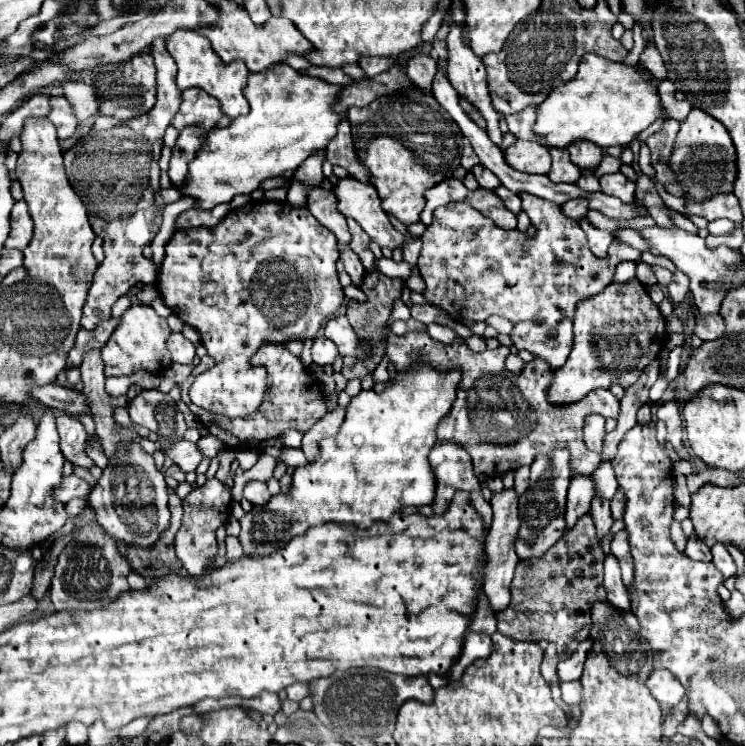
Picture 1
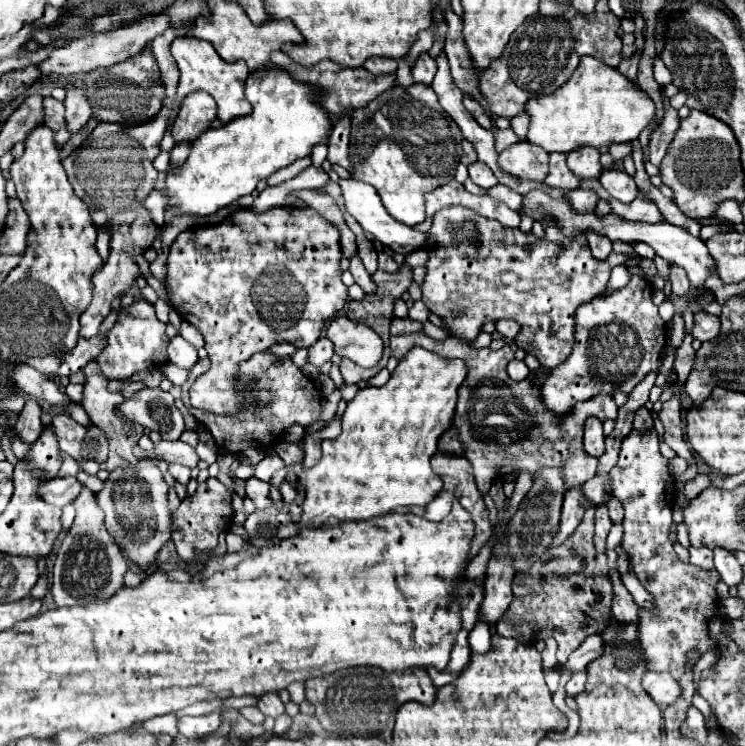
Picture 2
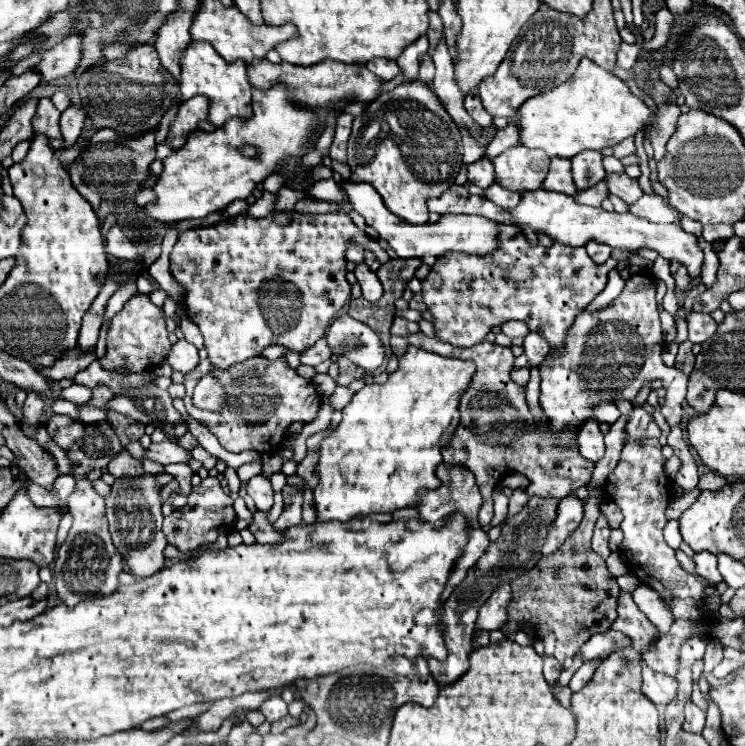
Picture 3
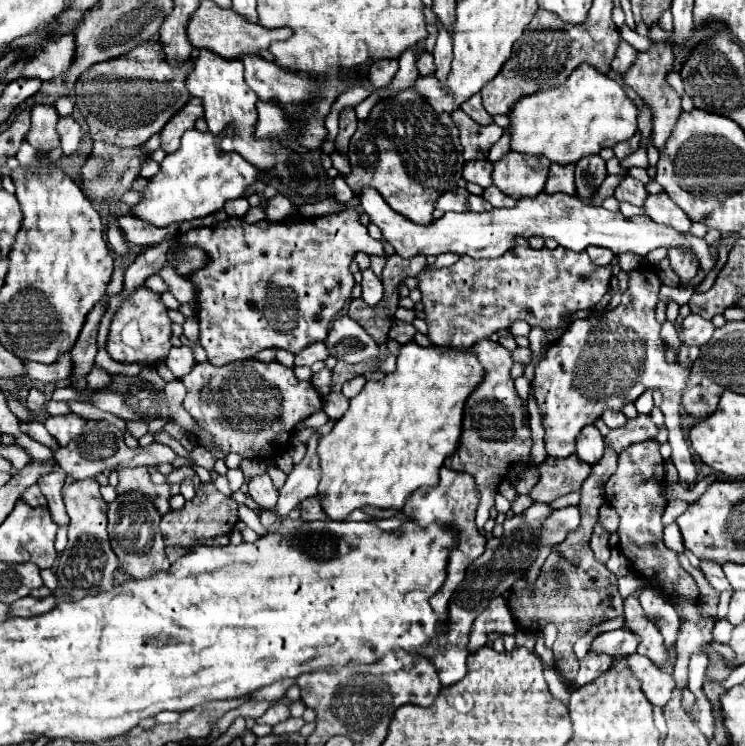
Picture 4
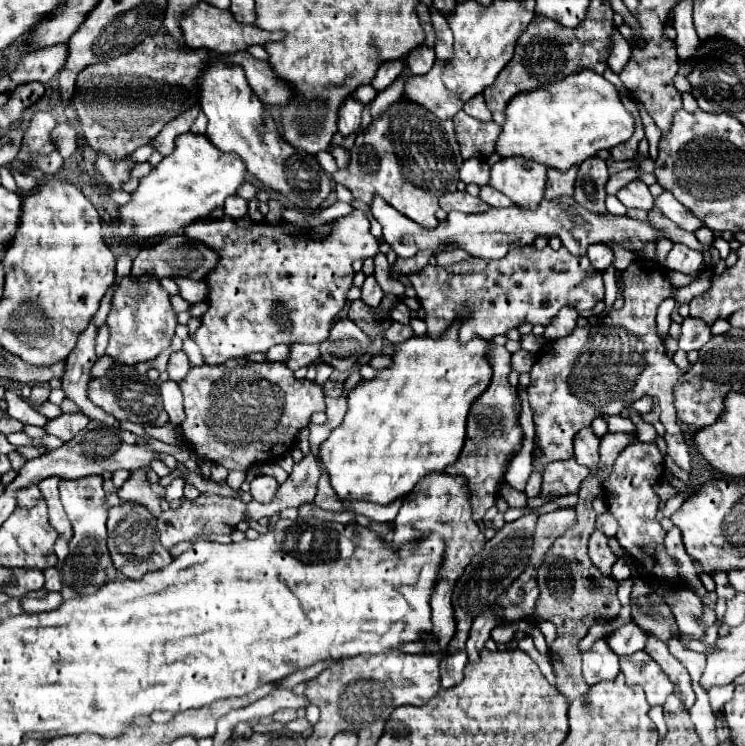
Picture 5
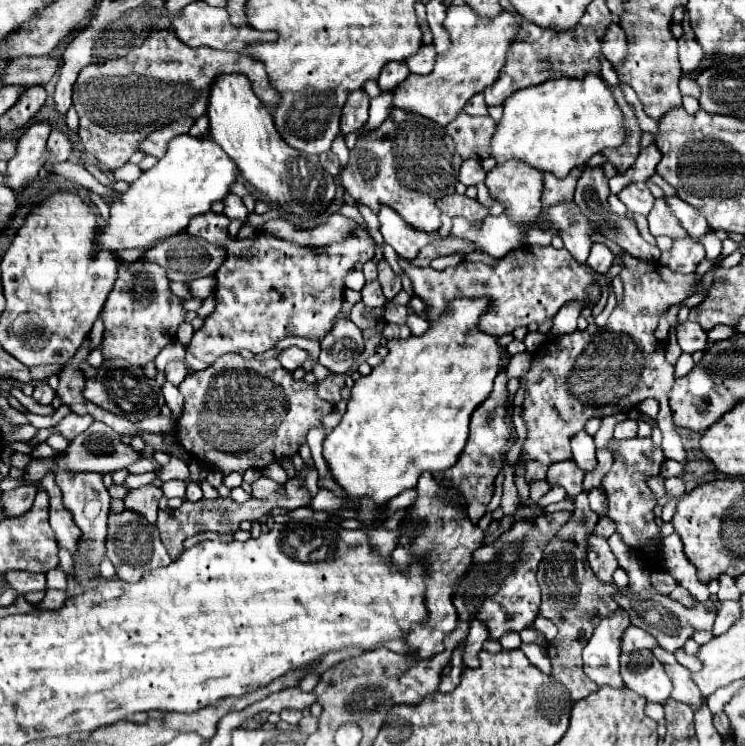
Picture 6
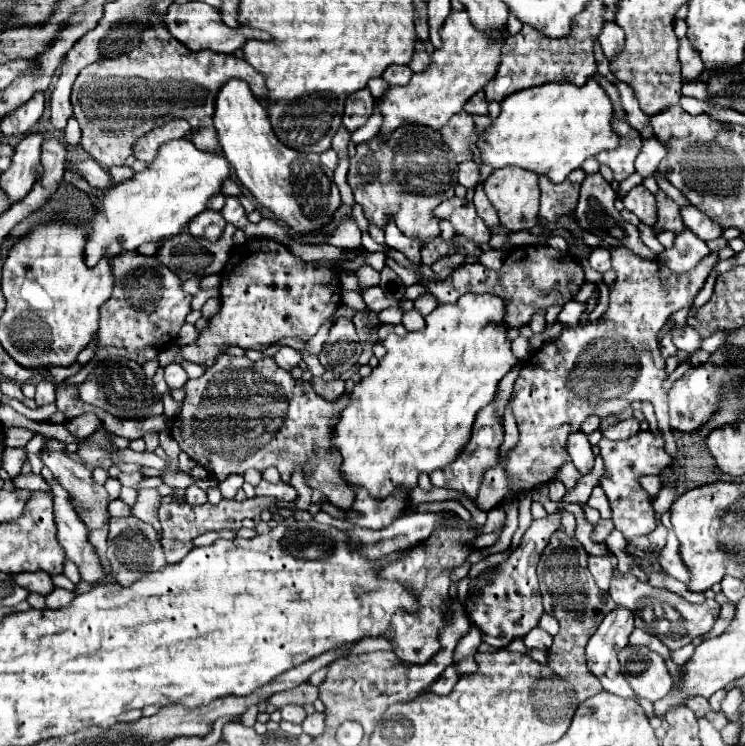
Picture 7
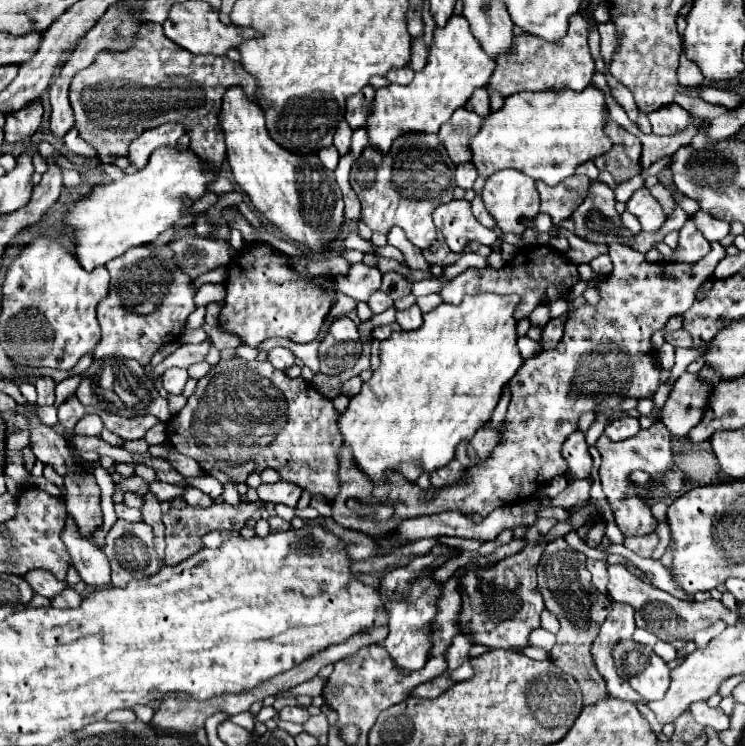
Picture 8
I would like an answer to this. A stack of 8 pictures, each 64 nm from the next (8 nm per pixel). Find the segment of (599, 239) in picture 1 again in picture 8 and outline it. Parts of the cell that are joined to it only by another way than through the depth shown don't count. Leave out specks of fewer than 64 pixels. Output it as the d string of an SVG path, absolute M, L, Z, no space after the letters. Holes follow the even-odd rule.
M600 254L596 256L592 262L590 262L590 268L596 272L596 274L610 274L612 272L612 262L610 262L610 256L608 254Z

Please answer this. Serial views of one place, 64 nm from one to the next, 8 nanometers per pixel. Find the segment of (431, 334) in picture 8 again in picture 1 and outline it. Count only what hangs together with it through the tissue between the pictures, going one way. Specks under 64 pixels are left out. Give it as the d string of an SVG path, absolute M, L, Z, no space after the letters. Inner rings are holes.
M418 364L414 372L400 372L396 380L382 392L362 390L348 404L348 412L340 432L332 438L320 440L320 456L316 462L295 468L294 480L288 492L276 494L264 508L252 508L240 518L240 544L246 556L268 556L280 550L290 538L302 534L312 526L334 522L340 526L368 528L380 520L392 518L396 512L408 506L426 506L434 500L436 480L428 464L428 452L436 444L436 426L442 416L448 414L454 398L460 372L440 374L434 368Z

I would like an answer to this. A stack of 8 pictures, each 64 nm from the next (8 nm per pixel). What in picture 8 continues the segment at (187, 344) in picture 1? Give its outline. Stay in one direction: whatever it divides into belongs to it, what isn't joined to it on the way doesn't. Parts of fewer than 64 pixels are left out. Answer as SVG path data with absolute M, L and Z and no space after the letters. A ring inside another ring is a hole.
M170 368L168 372L164 372L162 380L164 380L166 392L180 394L184 390L184 384L188 382L188 372L184 368Z

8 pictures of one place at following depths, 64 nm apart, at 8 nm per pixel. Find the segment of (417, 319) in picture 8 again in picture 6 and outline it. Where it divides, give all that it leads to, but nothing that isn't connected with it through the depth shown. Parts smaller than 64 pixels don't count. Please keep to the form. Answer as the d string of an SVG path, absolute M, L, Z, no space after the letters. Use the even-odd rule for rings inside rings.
M410 314L408 316L408 322L406 322L406 326L412 330L412 334L414 336L420 336L420 334L424 334L426 330L428 330L428 320L424 320L424 318L420 318L418 314Z

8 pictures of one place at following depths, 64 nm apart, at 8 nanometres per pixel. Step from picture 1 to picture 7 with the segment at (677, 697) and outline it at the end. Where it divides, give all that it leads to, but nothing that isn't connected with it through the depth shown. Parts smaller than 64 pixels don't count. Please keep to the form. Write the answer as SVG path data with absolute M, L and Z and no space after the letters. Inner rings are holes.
M626 646L620 650L620 666L624 678L640 698L648 698L652 702L664 698L672 690L672 678L666 670L664 658L648 648L632 648Z

